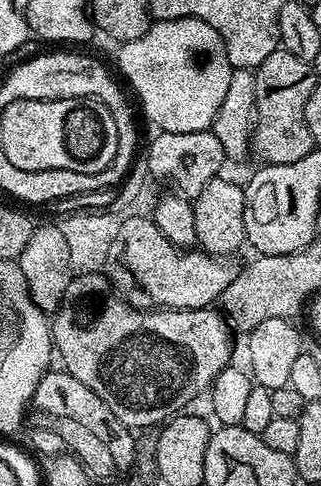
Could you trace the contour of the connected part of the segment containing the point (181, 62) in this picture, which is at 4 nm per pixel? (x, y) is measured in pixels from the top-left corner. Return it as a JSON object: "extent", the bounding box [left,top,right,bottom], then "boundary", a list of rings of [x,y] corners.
{"extent":[118,16,233,133],"boundary":[[[191,16],[184,19],[157,20],[151,23],[150,28],[140,38],[125,41],[119,48],[121,49],[118,52],[118,66],[136,92],[145,116],[156,126],[155,129],[168,133],[196,133],[207,131],[211,127],[222,102],[224,102],[233,71],[231,63],[228,62],[227,48],[224,46],[223,39],[212,26],[202,19],[194,19]]]}

